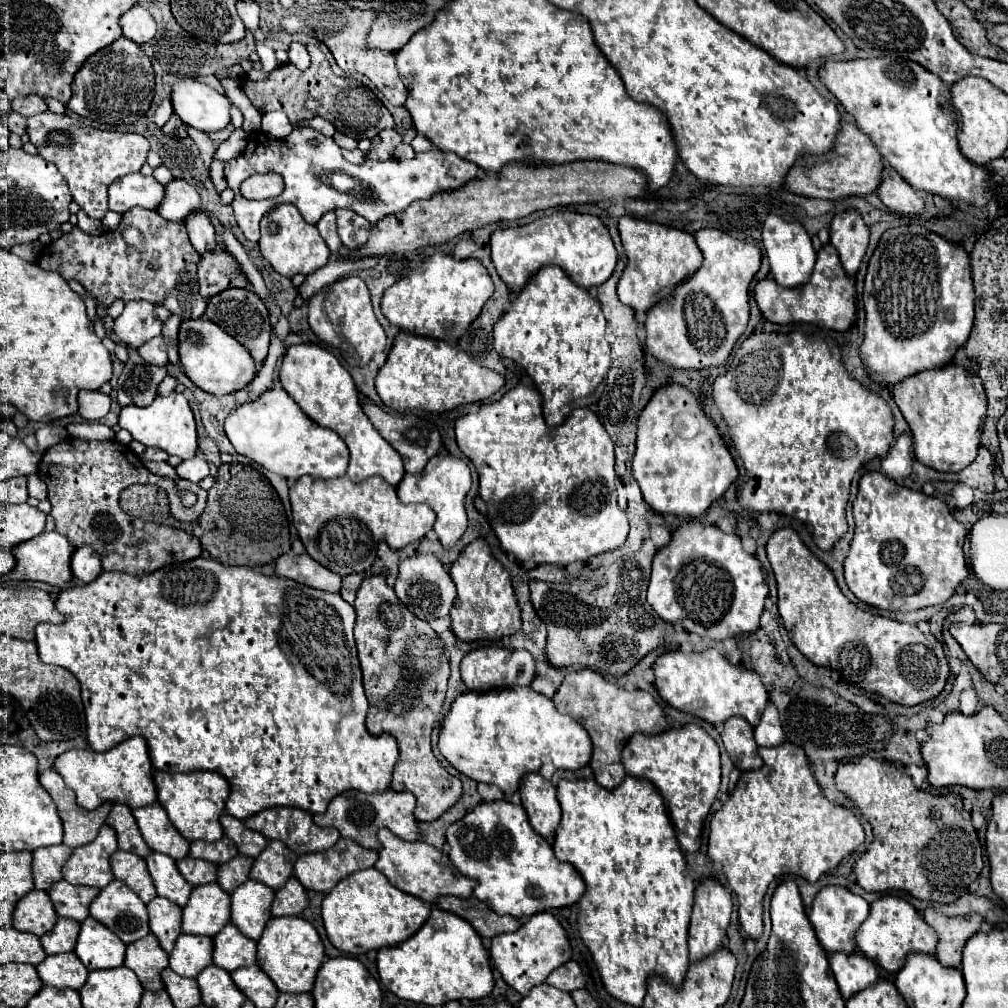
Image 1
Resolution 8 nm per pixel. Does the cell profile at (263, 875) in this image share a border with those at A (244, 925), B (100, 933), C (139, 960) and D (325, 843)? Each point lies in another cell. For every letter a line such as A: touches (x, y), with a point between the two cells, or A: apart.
A: touches (262, 883)
B: apart
C: apart
D: touches (286, 845)

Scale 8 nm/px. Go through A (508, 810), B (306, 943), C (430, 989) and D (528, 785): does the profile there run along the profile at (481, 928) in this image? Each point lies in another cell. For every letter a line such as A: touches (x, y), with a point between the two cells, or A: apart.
A: touches (493, 909)
B: apart
C: touches (462, 919)
D: apart

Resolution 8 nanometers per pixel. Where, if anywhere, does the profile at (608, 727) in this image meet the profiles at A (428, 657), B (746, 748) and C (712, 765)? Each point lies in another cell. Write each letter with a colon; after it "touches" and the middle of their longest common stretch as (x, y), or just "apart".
A: apart
B: apart
C: touches (627, 742)

